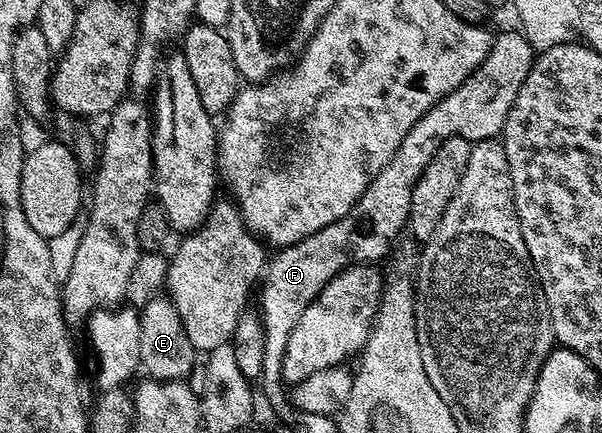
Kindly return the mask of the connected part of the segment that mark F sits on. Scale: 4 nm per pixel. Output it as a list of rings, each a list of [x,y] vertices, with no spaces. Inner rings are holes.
[[[521,31],[495,35],[484,62],[476,66],[473,76],[456,86],[452,94],[440,98],[440,102],[429,108],[416,126],[404,134],[400,146],[396,146],[396,154],[388,158],[388,166],[368,182],[368,190],[356,198],[356,206],[352,206],[344,218],[336,218],[332,226],[324,226],[324,230],[308,234],[308,238],[292,246],[277,249],[269,257],[260,280],[256,308],[262,317],[264,330],[264,370],[260,377],[262,396],[276,415],[289,417],[292,412],[287,385],[282,383],[282,367],[288,334],[292,334],[296,322],[300,322],[300,314],[308,310],[316,294],[320,294],[336,274],[351,264],[379,262],[386,255],[391,255],[390,243],[394,235],[408,225],[412,190],[416,190],[416,182],[420,182],[424,166],[432,162],[432,154],[440,150],[440,142],[448,142],[448,138],[457,136],[471,142],[501,137],[504,122],[508,122],[508,110],[512,110],[512,102],[516,102],[516,94],[520,94],[520,86],[524,86],[524,78],[528,78],[528,70],[532,70],[535,55],[530,39]]]

